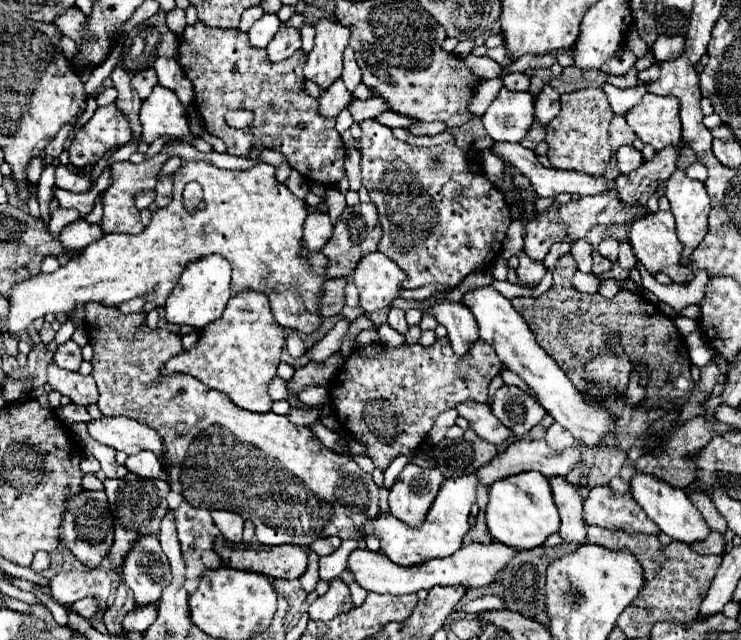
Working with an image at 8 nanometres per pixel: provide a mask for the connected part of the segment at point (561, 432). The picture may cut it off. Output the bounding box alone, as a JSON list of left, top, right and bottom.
[546,422,574,452]

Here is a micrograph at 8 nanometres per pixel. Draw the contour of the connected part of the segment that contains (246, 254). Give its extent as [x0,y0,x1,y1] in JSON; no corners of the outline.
[6,162,328,334]

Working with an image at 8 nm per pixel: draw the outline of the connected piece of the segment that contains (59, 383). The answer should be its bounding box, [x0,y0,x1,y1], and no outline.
[48,364,98,406]

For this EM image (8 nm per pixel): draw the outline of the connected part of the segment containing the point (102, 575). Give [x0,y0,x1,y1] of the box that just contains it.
[50,568,110,618]

